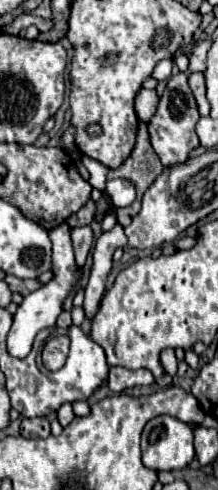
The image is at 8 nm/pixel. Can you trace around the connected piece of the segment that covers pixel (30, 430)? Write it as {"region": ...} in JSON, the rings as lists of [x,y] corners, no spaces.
{"region":[[[33,417],[33,419],[23,419],[21,423],[21,435],[23,437],[49,437],[49,421],[45,417]]]}

